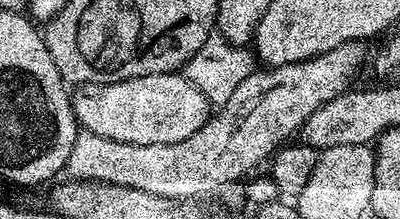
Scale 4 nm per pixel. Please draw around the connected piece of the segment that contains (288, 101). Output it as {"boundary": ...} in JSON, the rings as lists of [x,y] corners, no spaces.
{"boundary":[[[348,42],[302,62],[254,69],[228,91],[225,107],[218,114],[216,111],[199,132],[179,140],[179,144],[127,144],[88,132],[78,133],[69,156],[68,177],[139,188],[139,192],[155,196],[194,200],[228,182],[240,183],[256,171],[253,169],[265,157],[266,161],[286,145],[292,139],[289,137],[305,125],[311,112],[350,89],[349,81],[367,62],[363,47],[361,42]]]}

